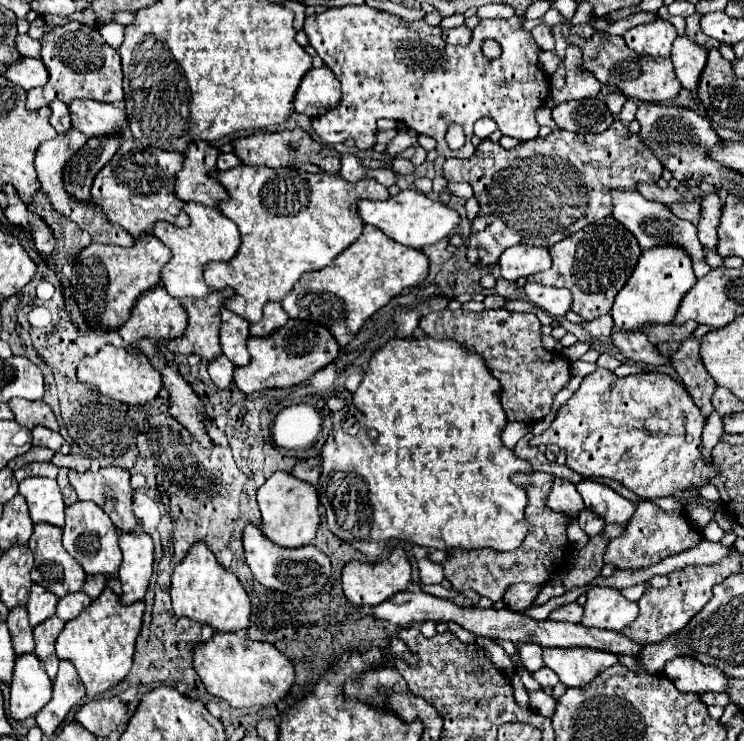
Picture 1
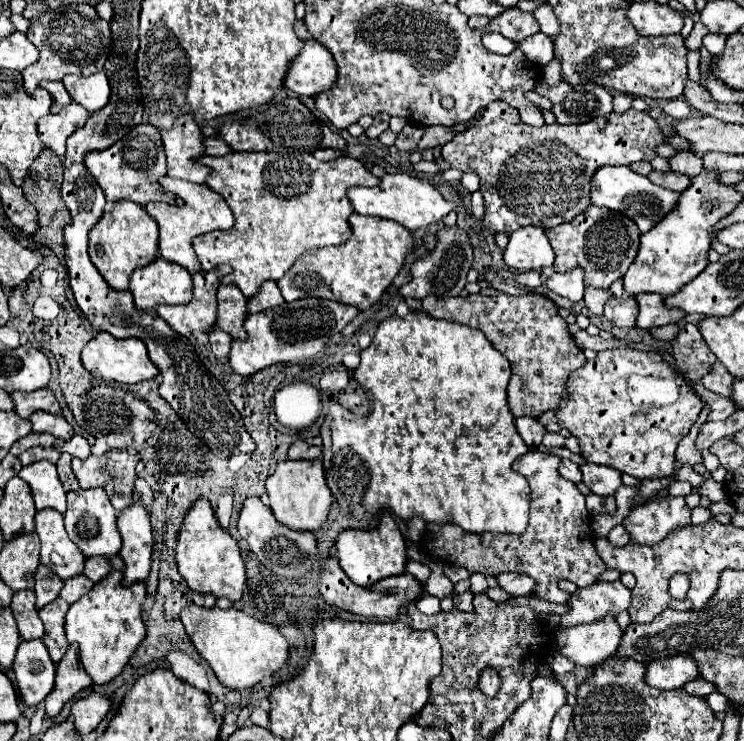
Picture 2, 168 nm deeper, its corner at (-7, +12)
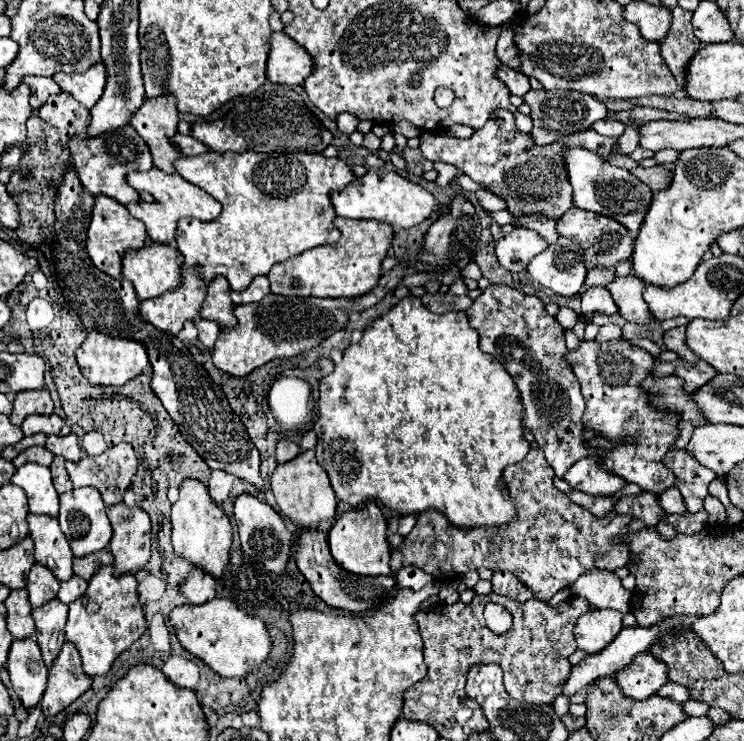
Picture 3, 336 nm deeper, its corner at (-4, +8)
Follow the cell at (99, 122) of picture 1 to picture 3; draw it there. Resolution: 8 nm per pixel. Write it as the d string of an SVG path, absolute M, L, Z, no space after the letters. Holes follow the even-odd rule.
M100 62L92 68L88 68L88 72L80 72L80 74L56 72L56 76L52 76L52 78L64 92L70 92L80 104L84 104L86 108L92 108L104 92L106 68L104 68L104 62Z

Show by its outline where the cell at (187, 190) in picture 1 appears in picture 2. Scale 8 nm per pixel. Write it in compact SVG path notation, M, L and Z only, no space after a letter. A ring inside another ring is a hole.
M183 114L175 120L171 130L159 130L163 136L167 174L173 178L205 184L211 168L199 164L197 160L205 154L205 134L193 120L193 116Z

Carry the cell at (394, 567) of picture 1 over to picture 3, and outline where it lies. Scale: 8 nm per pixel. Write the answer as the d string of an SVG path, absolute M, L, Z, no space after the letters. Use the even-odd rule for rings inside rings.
M374 500L368 504L344 512L328 532L328 542L334 560L348 572L364 576L388 576L390 570L390 546L386 540L386 520Z

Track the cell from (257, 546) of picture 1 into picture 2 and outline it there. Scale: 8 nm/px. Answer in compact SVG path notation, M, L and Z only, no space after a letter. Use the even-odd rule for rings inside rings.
M247 498L243 502L243 508L241 508L241 514L237 520L237 528L239 528L239 534L243 536L243 540L247 540L249 548L257 556L257 560L263 566L267 566L269 570L273 570L277 576L301 578L301 576L313 572L313 568L319 562L317 538L311 532L295 532L295 530L289 530L287 526L279 524L275 520L271 508L265 506L257 498Z

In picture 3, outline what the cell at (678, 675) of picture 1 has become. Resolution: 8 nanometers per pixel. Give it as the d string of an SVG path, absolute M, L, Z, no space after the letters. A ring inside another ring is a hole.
M640 652L640 656L636 656L636 660L628 664L628 668L622 668L612 678L616 680L624 696L630 696L634 700L646 700L662 684L668 682L668 668L654 656Z

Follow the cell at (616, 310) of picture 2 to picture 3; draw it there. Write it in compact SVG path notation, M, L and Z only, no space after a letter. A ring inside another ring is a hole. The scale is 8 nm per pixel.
M584 288L580 294L582 298L582 312L602 312L602 314L616 314L616 304L606 288Z

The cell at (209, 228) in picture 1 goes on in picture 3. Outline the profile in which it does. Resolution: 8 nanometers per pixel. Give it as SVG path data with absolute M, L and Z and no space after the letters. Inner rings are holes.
M150 168L148 172L130 172L126 180L132 188L140 188L154 196L154 202L126 204L126 210L134 218L146 224L146 232L152 242L174 242L174 232L176 232L176 224L180 218L192 216L192 218L206 222L206 220L214 220L216 216L220 216L220 210L222 210L220 202L214 200L210 194L206 194L202 188L186 182L178 174L166 174L166 172L160 172L158 168Z

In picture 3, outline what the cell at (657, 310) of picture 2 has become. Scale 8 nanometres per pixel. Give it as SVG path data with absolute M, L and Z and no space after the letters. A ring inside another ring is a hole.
M622 276L614 278L606 288L610 290L614 304L618 306L618 314L626 318L628 322L638 322L638 324L648 324L652 320L648 312L648 304L642 298L644 292L644 282L638 276Z

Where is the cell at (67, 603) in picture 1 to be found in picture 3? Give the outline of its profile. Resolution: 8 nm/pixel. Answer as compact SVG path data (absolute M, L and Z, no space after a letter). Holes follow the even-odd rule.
M72 576L68 582L60 582L58 600L62 600L64 604L70 604L86 592L86 586L88 586L88 582L84 582L80 576Z

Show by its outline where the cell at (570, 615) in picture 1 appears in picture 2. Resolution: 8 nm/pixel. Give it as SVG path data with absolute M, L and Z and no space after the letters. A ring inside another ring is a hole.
M531 448L523 458L513 462L513 470L523 474L531 486L531 516L529 526L523 534L469 534L455 524L427 524L425 528L425 548L429 554L441 558L447 564L457 564L467 568L471 574L479 572L483 576L499 576L503 572L527 574L537 582L537 596L547 602L567 604L571 594L557 588L559 578L575 582L579 588L589 586L605 570L603 560L597 556L593 538L583 524L589 524L589 514L585 508L585 496L569 480L563 480L557 472L561 458Z

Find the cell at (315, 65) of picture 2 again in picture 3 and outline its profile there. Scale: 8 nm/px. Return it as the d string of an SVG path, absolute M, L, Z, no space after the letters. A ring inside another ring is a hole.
M272 32L266 64L268 80L276 84L300 86L312 72L312 66L314 62L302 46L298 46L292 38L284 36L284 32Z

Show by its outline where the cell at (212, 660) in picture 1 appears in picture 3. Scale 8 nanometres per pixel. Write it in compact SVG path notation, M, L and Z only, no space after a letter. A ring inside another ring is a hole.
M216 596L214 600L198 606L178 606L168 614L168 622L176 630L176 638L182 648L224 678L246 676L250 670L256 670L264 660L268 660L272 648L264 622L246 614L226 598Z

